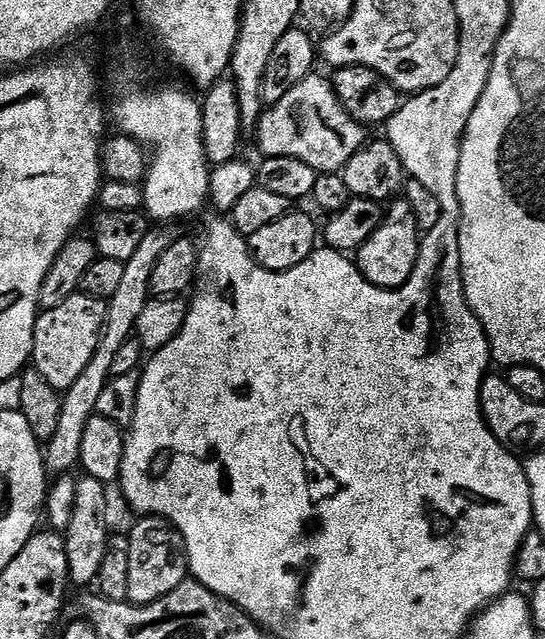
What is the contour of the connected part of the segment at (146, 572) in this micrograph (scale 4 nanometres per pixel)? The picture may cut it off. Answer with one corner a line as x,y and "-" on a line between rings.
143,517
138,520
132,531
129,531
129,600
146,605
155,603
161,597
173,593
177,585
185,582
189,575
187,550
183,547
181,533
158,517

